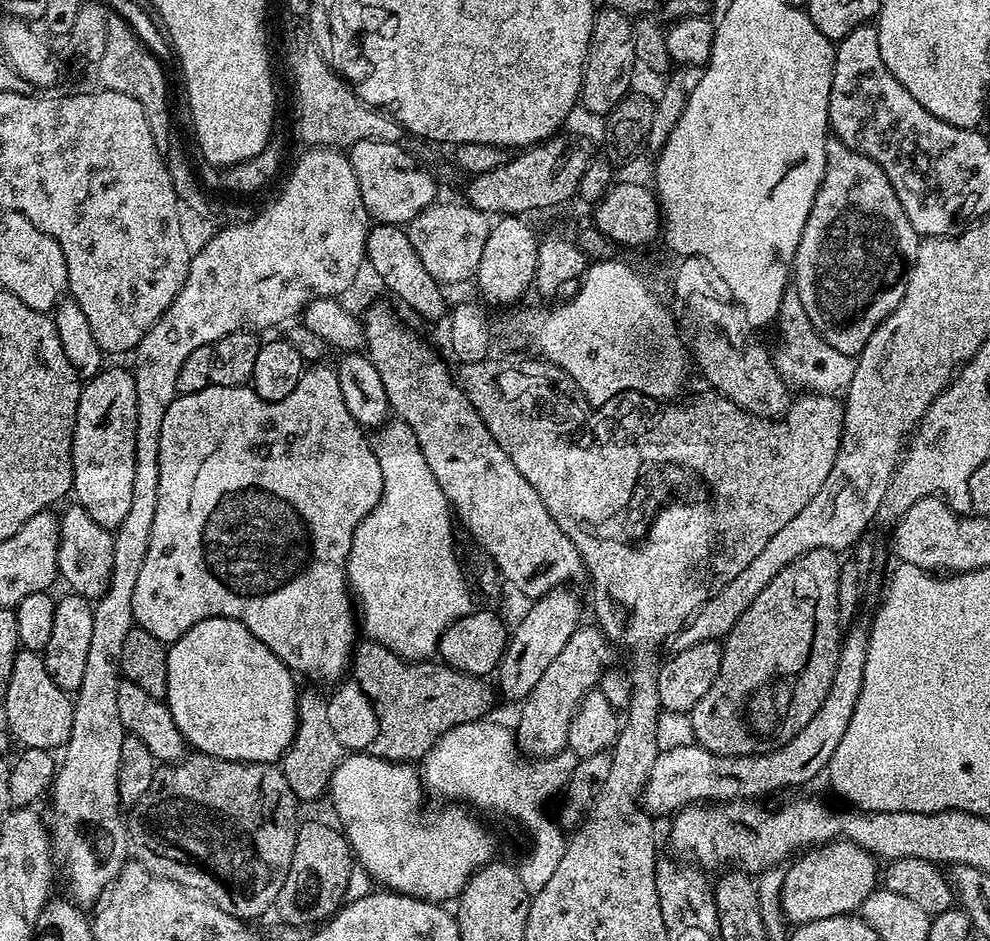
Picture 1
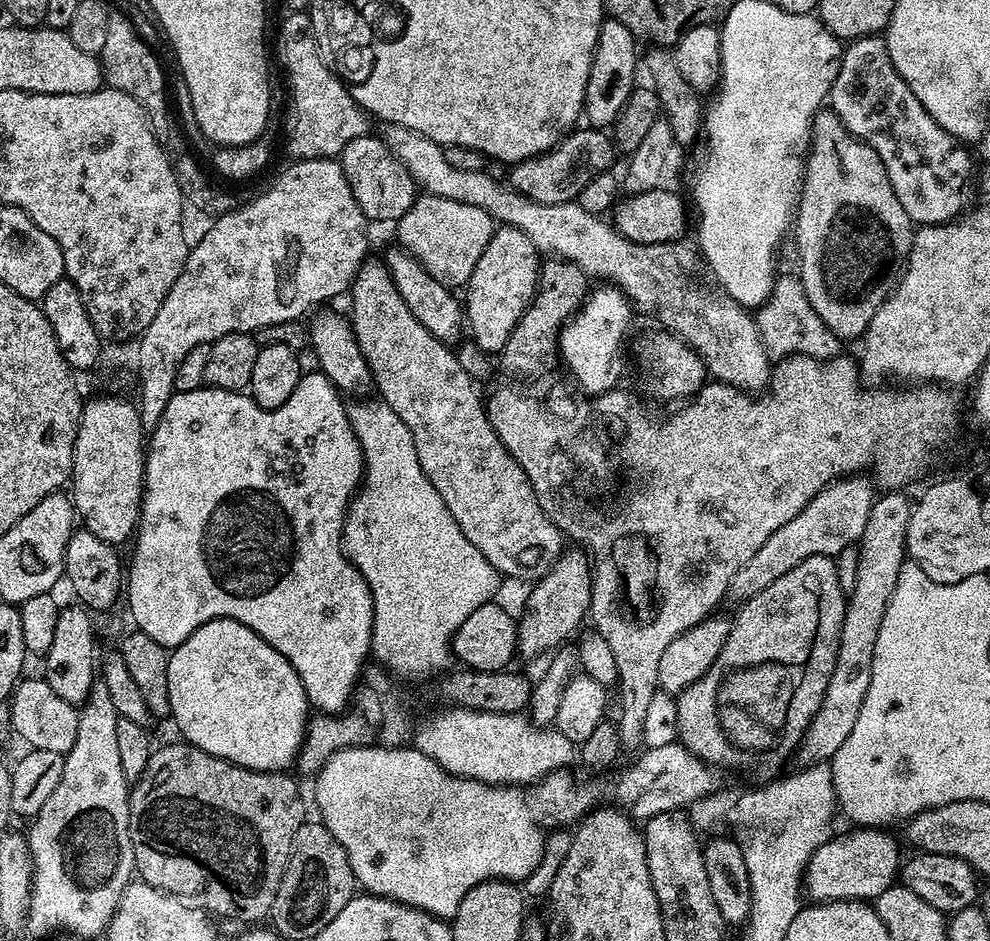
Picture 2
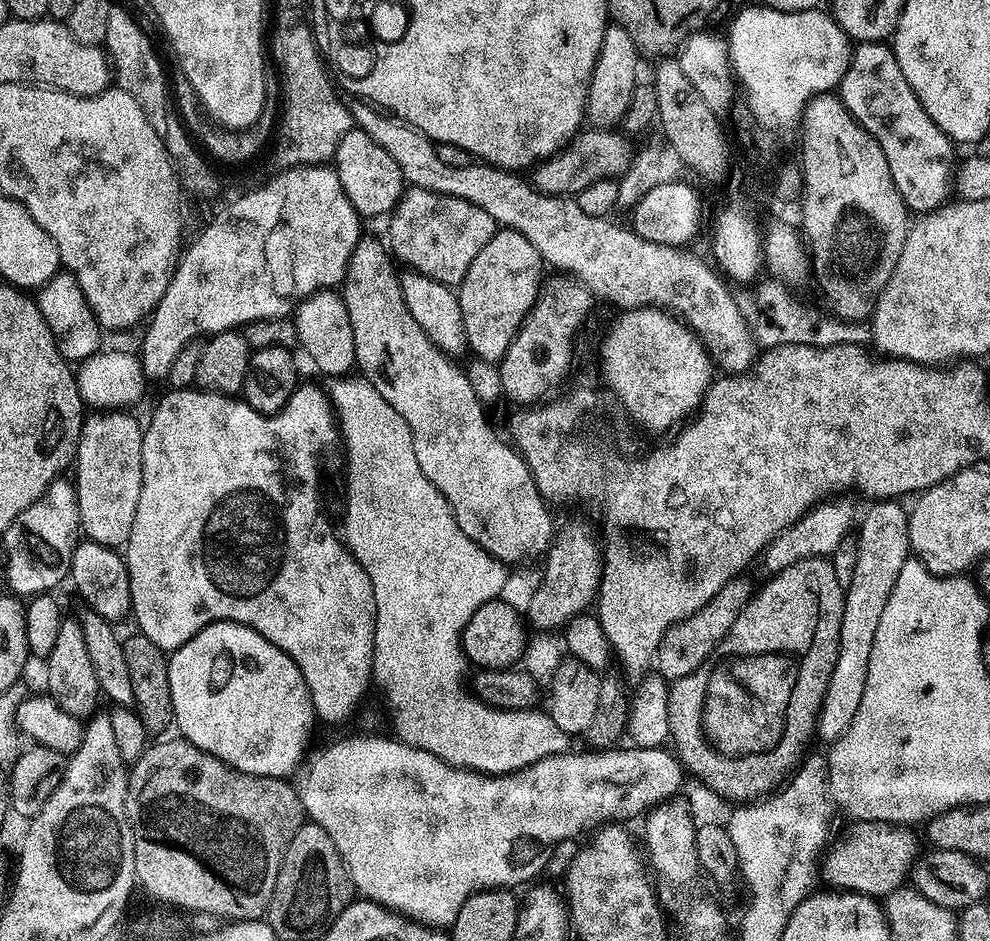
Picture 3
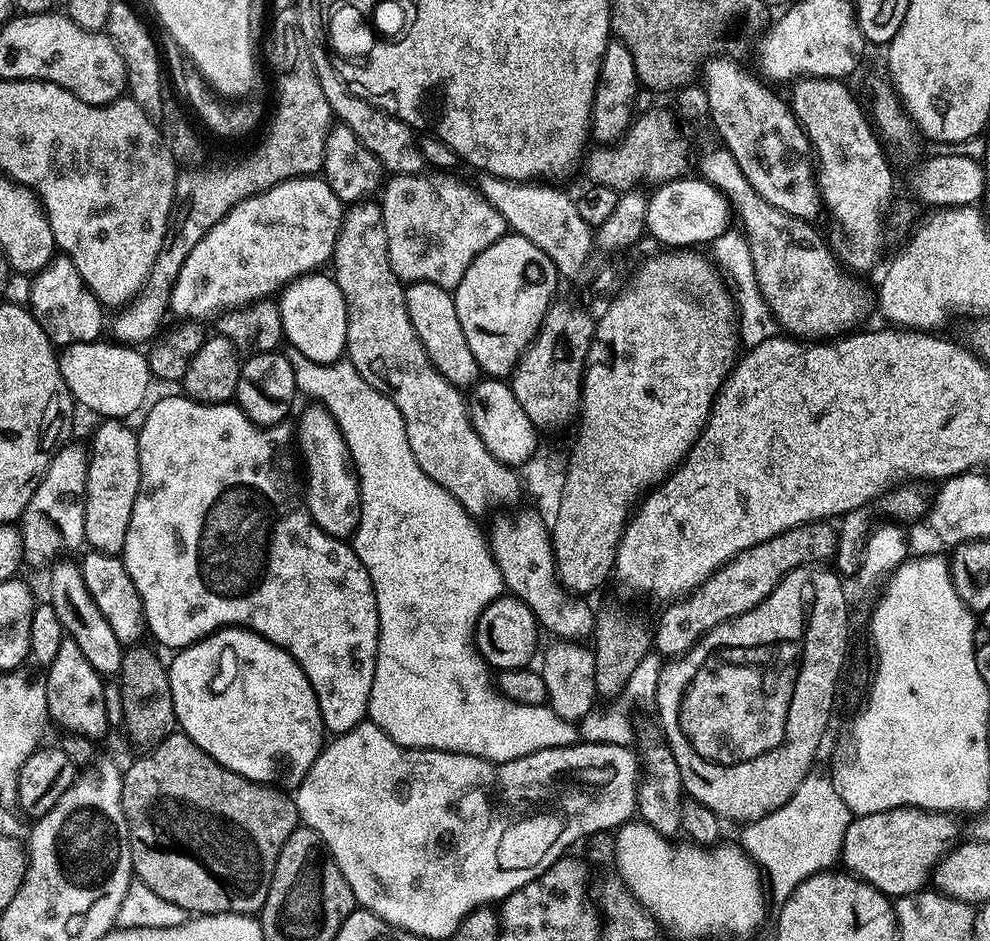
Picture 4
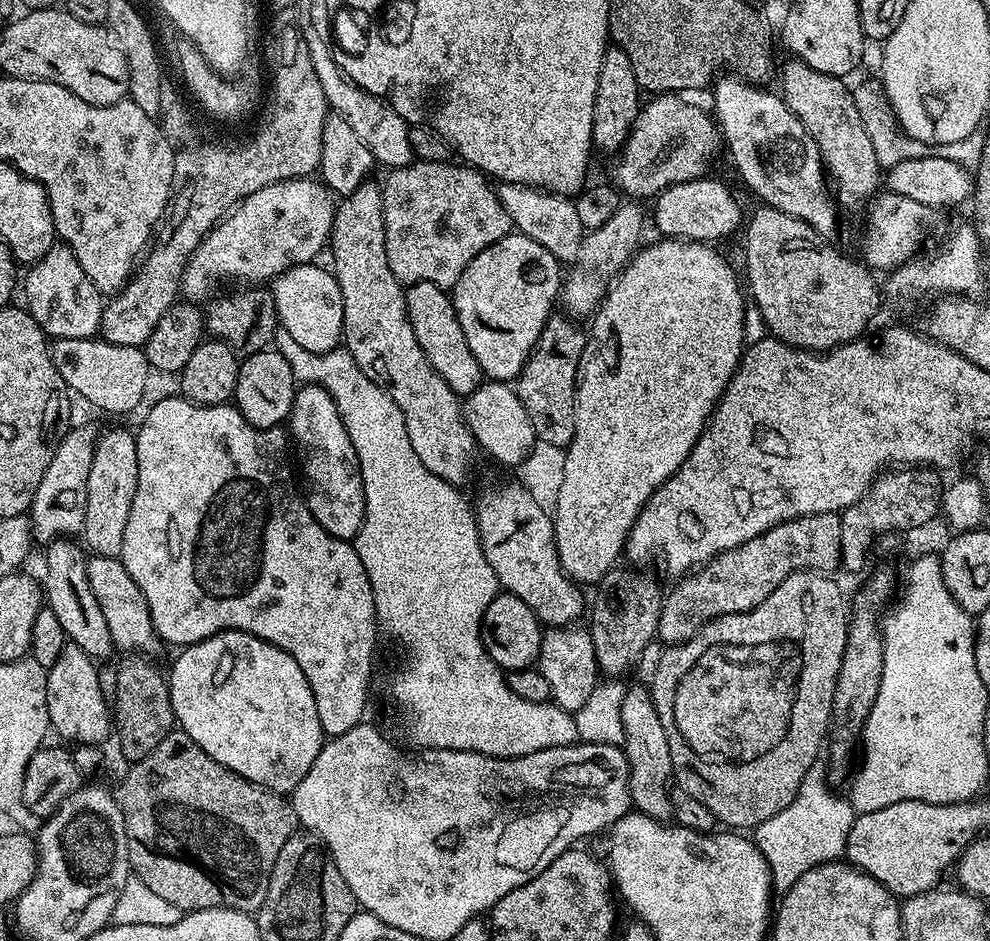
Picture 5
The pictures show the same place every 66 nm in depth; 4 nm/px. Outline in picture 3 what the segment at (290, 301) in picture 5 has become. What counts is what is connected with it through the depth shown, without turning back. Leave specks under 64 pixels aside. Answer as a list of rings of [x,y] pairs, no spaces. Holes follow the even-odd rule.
[[[320,289],[304,297],[294,310],[299,347],[304,348],[313,364],[328,378],[347,375],[354,367],[354,336],[343,297],[335,291]]]

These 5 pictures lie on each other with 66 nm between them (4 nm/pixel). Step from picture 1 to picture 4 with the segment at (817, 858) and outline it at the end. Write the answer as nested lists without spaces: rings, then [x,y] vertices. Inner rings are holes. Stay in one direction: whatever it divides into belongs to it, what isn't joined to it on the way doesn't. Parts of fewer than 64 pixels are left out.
[[[895,808],[857,816],[846,830],[843,867],[856,879],[866,881],[889,898],[921,891],[929,883],[937,860],[953,843],[956,828],[952,820],[951,815],[928,812],[924,808]]]

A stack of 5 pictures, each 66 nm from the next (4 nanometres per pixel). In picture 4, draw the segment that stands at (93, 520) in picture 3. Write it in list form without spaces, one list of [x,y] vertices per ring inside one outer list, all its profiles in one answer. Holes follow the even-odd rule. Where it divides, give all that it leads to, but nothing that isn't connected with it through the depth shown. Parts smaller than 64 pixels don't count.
[[[101,419],[92,436],[92,448],[88,452],[88,477],[84,491],[84,539],[89,549],[120,556],[126,546],[126,530],[130,530],[130,514],[134,510],[134,498],[138,494],[140,463],[138,462],[137,433],[127,428],[123,419]]]

